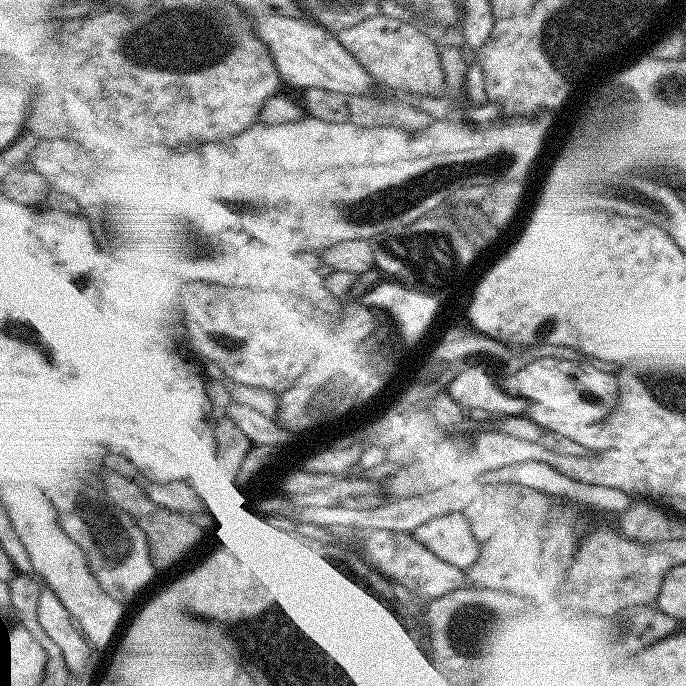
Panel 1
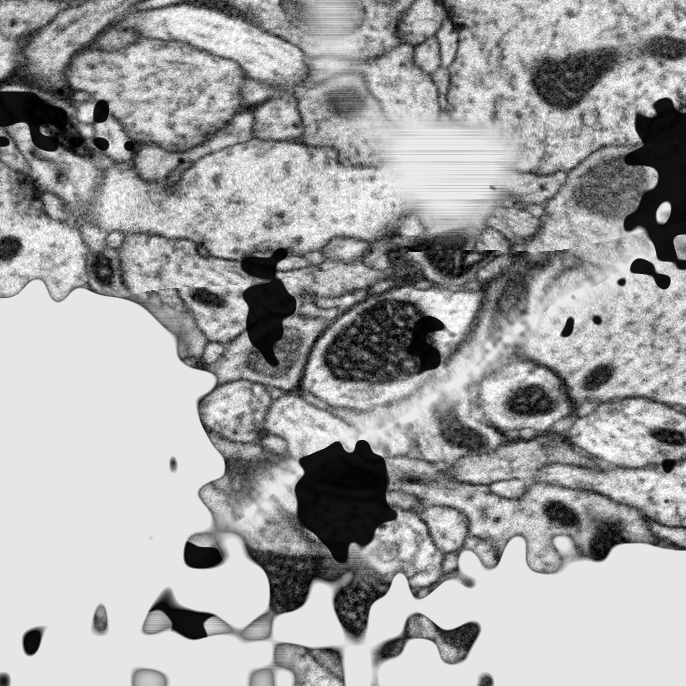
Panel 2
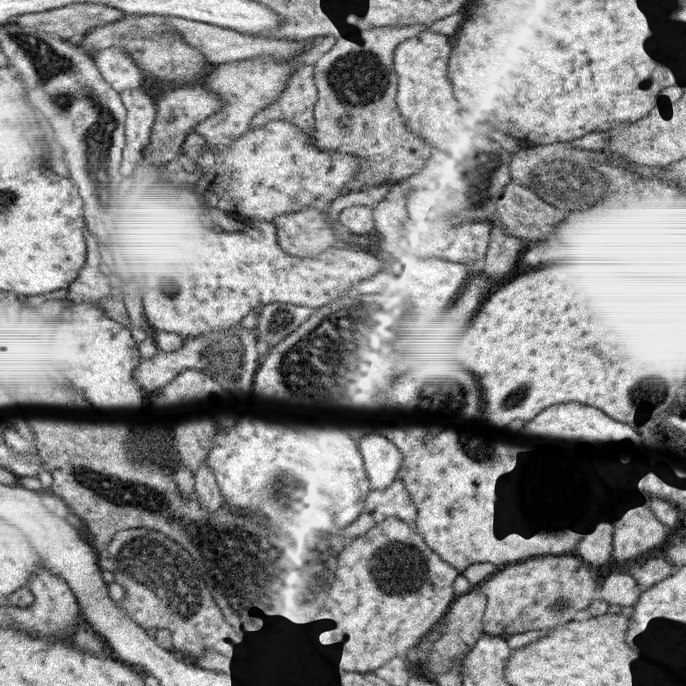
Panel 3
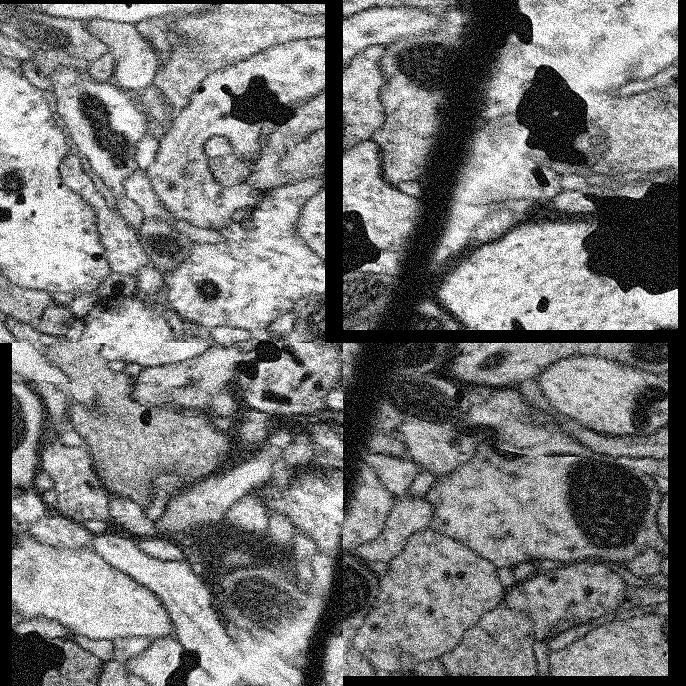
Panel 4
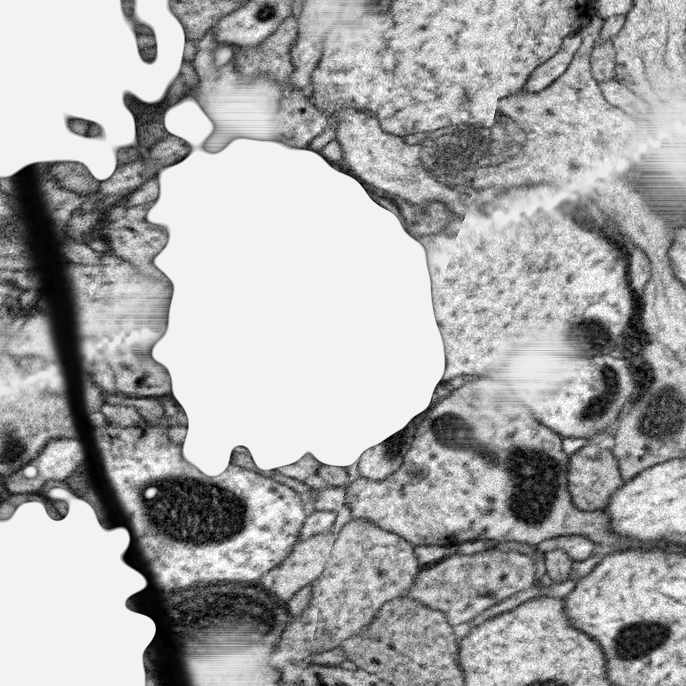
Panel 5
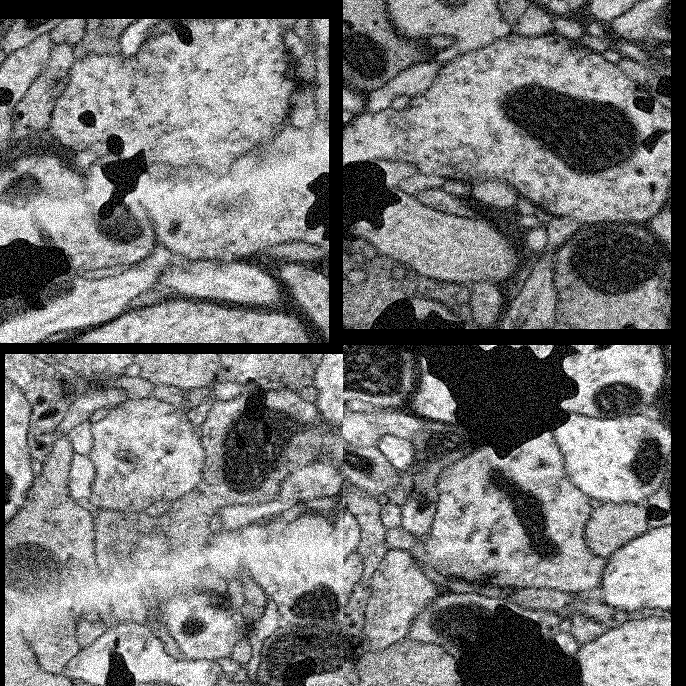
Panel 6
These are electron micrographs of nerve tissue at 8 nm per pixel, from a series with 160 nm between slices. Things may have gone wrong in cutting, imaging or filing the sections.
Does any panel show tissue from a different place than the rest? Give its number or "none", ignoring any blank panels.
none

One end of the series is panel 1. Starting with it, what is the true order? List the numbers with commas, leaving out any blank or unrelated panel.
1, 2, 3, 4, 5, 6

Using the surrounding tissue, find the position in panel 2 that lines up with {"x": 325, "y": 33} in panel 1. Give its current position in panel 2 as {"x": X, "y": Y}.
{"x": 314, "y": 53}

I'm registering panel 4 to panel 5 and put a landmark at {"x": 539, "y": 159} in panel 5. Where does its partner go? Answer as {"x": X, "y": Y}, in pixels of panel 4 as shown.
{"x": 628, "y": 164}

